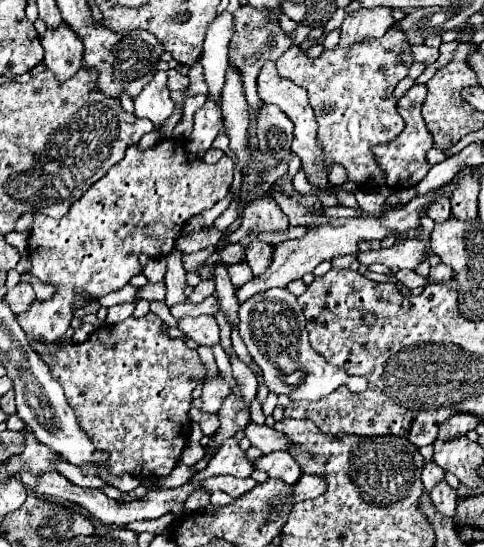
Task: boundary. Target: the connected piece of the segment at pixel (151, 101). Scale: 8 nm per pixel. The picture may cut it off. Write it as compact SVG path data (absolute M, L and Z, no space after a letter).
M157 71L153 81L145 85L145 89L133 99L133 103L135 103L135 117L149 119L157 127L161 127L173 115L175 109L167 89L167 73Z

